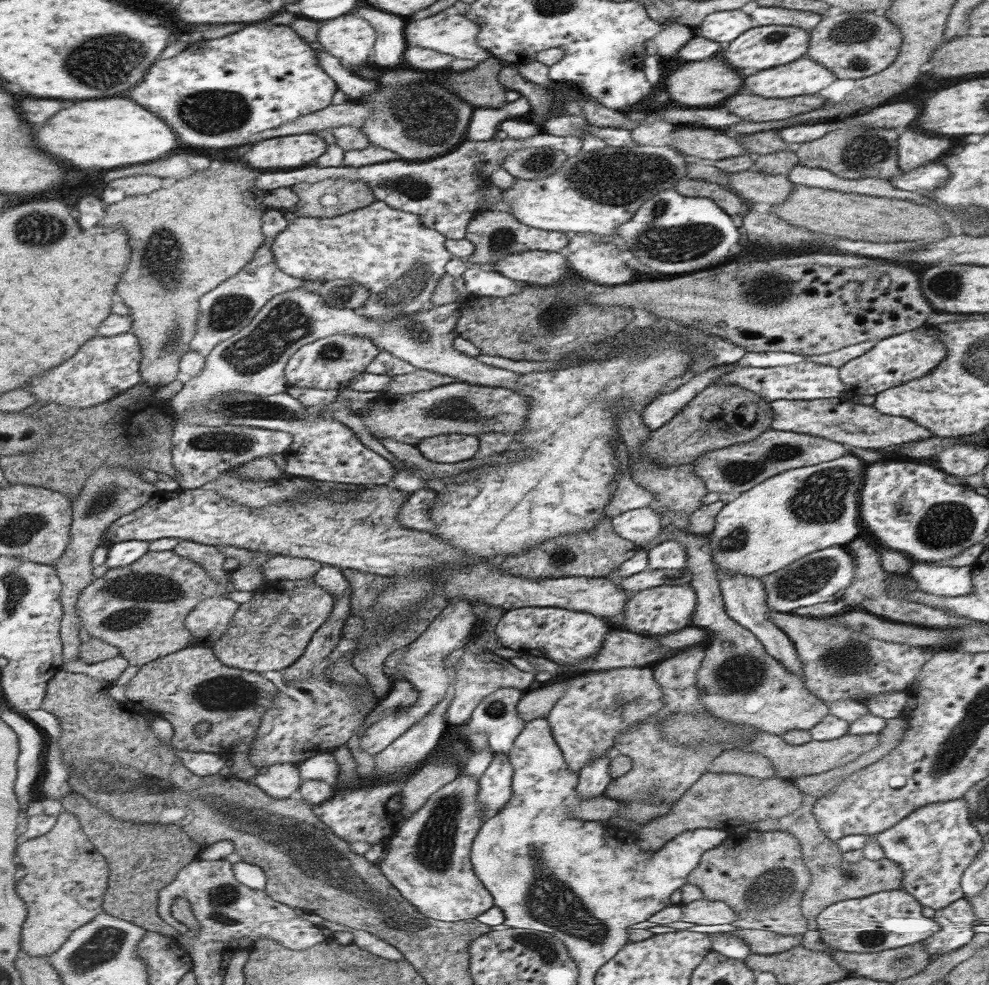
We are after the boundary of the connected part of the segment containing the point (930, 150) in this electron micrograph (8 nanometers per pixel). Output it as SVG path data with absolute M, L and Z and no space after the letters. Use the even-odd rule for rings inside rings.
M903 128L898 138L899 168L902 172L909 172L918 166L939 162L936 158L946 156L946 150L950 150L948 138L934 138Z

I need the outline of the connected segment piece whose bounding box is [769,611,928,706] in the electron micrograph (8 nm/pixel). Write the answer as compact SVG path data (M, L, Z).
M769 612L771 622L780 628L791 639L802 662L805 688L814 696L822 699L826 706L840 699L865 702L866 698L886 692L909 692L916 685L920 675L928 663L928 658L920 647L912 647L905 643L888 643L880 639L870 638L868 634L846 629L839 625L830 625L818 617L801 617L790 613Z

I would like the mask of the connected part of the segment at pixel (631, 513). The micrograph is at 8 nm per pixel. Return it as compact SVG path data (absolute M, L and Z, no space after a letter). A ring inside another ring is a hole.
M650 506L627 510L612 518L617 534L641 548L660 538L660 521L658 512Z

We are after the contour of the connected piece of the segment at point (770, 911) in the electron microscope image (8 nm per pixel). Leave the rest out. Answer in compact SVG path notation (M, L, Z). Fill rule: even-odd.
M750 831L750 833L740 834L738 832L730 832L730 838L722 841L718 845L716 850L708 850L704 852L700 858L698 866L690 872L687 876L688 884L698 886L704 894L706 900L723 901L730 905L732 908L740 913L738 920L733 922L733 925L738 929L764 929L772 931L781 935L803 935L809 931L809 920L805 918L805 910L802 906L802 901L805 899L806 890L809 890L809 886L812 884L812 874L802 859L802 852L800 848L800 842L796 839L796 836L786 831Z

